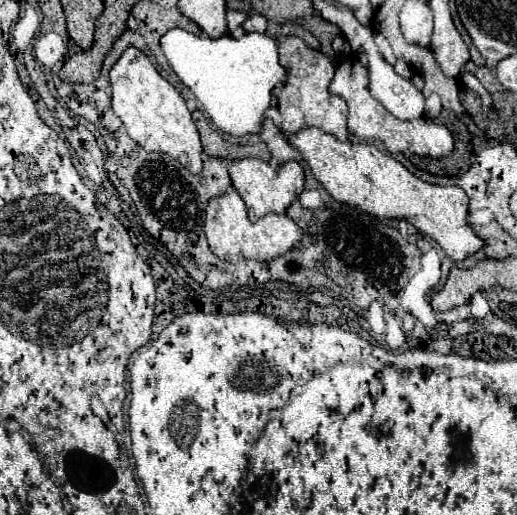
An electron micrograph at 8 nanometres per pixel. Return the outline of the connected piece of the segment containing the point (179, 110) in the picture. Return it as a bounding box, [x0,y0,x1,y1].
[109,48,201,174]

